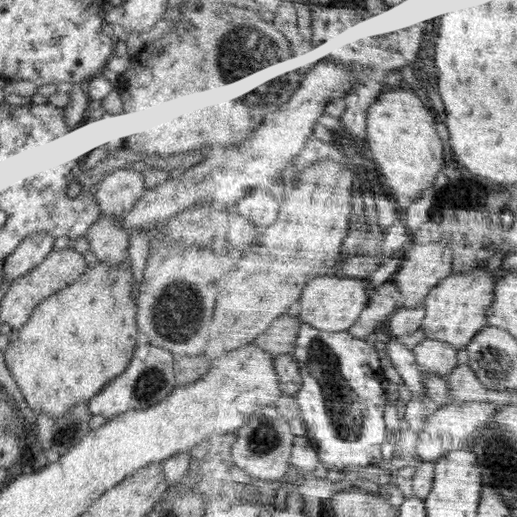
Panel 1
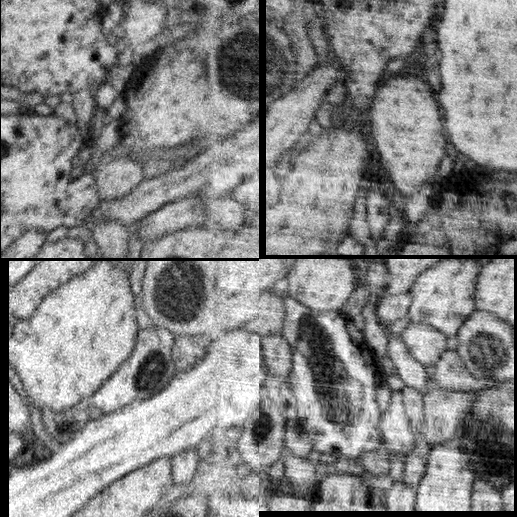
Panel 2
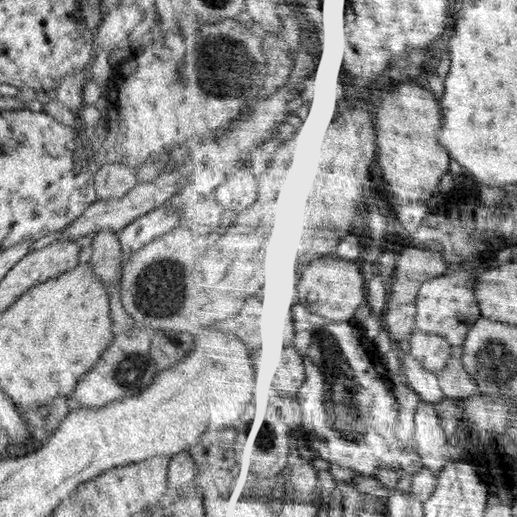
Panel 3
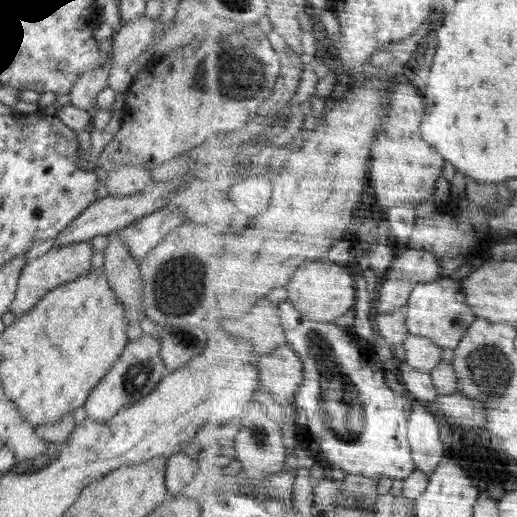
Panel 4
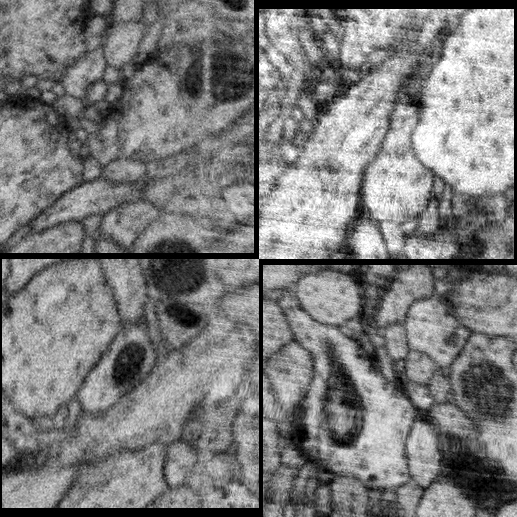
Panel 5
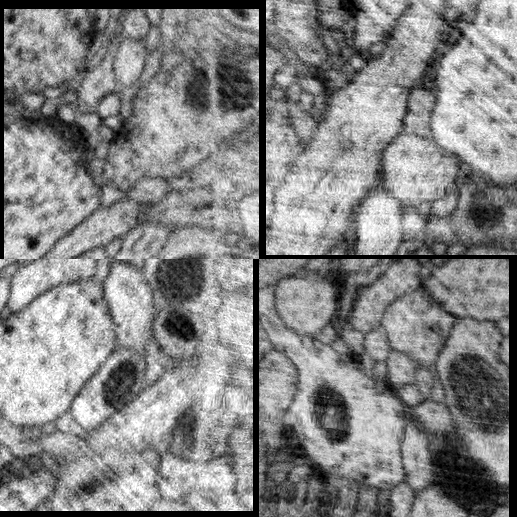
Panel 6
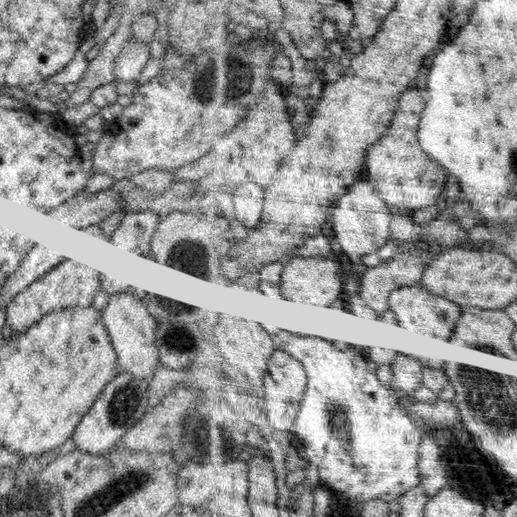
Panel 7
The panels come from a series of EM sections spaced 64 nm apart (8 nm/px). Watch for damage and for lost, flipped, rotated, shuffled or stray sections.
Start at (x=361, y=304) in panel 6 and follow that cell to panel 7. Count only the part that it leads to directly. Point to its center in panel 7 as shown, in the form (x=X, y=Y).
(x=378, y=283)

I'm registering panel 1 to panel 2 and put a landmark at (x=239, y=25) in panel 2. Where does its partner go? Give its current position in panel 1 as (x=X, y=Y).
(x=236, y=22)

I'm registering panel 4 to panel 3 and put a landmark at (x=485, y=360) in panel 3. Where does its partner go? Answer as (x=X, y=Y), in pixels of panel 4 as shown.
(x=480, y=361)

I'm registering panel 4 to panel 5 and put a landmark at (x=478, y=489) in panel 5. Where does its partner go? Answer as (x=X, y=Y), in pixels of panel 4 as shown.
(x=478, y=480)

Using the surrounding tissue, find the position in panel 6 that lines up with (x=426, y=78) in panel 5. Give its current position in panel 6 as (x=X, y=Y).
(x=441, y=65)

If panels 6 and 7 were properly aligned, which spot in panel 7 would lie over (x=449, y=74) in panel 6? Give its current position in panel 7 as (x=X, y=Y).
(x=441, y=74)

